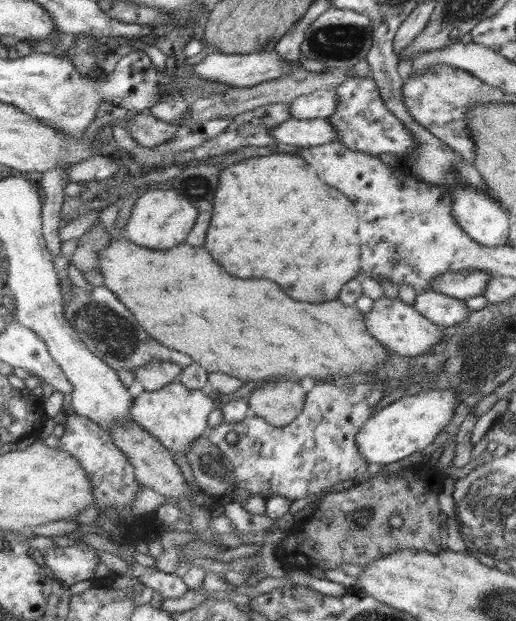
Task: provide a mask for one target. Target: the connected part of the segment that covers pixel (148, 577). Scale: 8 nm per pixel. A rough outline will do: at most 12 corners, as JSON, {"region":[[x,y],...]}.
{"region":[[128,565],[131,576],[142,580],[163,598],[175,599],[189,591],[183,577],[155,565]]}

